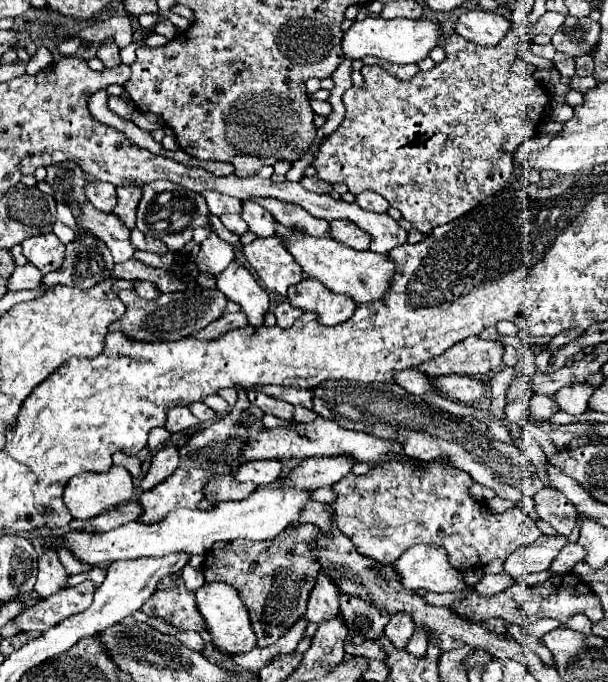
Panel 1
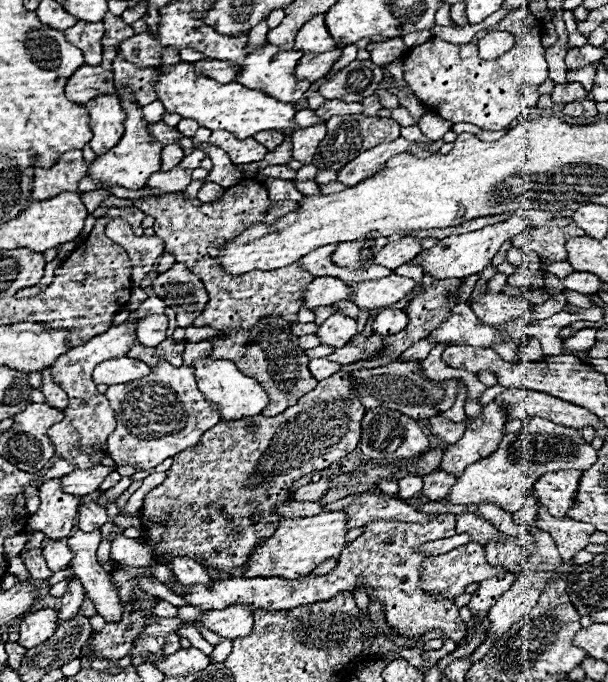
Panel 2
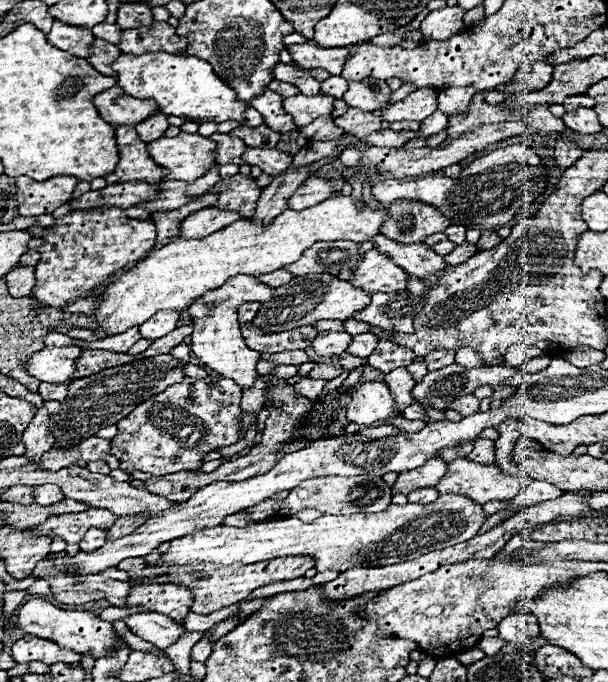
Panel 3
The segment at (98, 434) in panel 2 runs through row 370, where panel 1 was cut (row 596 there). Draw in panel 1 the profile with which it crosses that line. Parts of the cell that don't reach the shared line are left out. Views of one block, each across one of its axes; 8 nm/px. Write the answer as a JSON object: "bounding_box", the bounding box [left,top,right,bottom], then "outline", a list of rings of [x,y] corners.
{"bounding_box":[12,580,96,634],"outline":[[[86,580],[74,588],[64,588],[64,590],[56,592],[52,598],[40,600],[32,608],[26,608],[12,622],[18,626],[20,632],[42,634],[48,628],[62,622],[64,618],[84,612],[92,604],[94,590],[96,588],[90,580]]]}

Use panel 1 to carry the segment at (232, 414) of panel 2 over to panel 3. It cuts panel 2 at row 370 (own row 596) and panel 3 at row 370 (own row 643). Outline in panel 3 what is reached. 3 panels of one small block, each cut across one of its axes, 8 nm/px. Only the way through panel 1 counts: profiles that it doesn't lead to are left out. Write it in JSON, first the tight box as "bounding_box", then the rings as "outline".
{"bounding_box":[188,274,272,390],"outline":[[[240,274],[236,278],[230,278],[224,286],[220,286],[218,290],[212,290],[200,298],[196,298],[196,302],[192,302],[192,306],[188,308],[188,314],[194,322],[194,332],[192,332],[192,352],[198,356],[198,360],[202,364],[206,364],[210,370],[218,372],[224,378],[234,380],[242,390],[250,388],[258,376],[256,372],[256,362],[260,358],[258,352],[252,352],[246,344],[244,338],[240,336],[240,326],[238,326],[238,318],[236,318],[236,306],[244,304],[244,302],[268,302],[268,298],[272,298],[272,290],[270,286],[264,286],[256,276],[248,276],[248,274]]]}

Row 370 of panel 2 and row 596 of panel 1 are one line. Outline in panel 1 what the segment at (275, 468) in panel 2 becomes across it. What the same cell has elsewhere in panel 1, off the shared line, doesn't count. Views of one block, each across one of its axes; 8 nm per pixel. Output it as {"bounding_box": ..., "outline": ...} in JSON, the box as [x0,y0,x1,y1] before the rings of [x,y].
{"bounding_box":[338,594,390,640],"outline":[[[340,594],[340,612],[338,612],[338,616],[354,632],[358,632],[360,636],[370,638],[370,640],[380,638],[384,626],[390,620],[390,616],[384,614],[382,610],[376,610],[376,606],[364,602],[360,598],[352,598],[350,594]]]}

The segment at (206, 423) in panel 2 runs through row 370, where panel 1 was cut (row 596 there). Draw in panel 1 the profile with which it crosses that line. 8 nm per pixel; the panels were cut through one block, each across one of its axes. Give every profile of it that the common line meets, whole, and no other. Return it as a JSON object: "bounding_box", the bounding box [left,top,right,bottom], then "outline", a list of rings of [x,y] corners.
{"bounding_box":[142,578,206,632],"outline":[[[174,578],[174,584],[168,588],[160,588],[148,598],[148,602],[142,604],[144,614],[158,616],[166,622],[170,622],[176,630],[192,630],[202,632],[206,630],[206,622],[202,614],[198,612],[198,606],[194,602],[194,594],[186,590],[182,578]]]}

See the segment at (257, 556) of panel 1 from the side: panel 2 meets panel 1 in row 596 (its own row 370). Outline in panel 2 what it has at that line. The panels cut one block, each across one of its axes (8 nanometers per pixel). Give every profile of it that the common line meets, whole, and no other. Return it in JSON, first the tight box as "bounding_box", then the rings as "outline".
{"bounding_box":[210,318,318,416],"outline":[[[264,318],[252,330],[224,330],[222,338],[210,338],[210,342],[214,344],[212,358],[232,360],[246,376],[254,378],[264,388],[270,398],[266,416],[284,412],[318,384],[308,372],[308,356],[300,350],[298,336],[292,334],[288,322],[282,318]]]}

